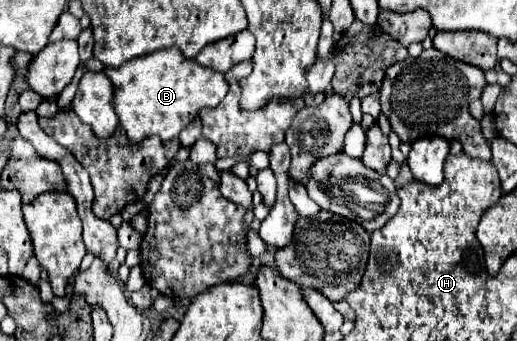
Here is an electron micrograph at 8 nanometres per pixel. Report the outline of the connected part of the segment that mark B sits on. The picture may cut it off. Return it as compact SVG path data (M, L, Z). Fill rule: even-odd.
M177 48L137 56L119 68L105 68L105 74L115 86L115 112L133 142L141 142L153 134L161 140L177 138L201 108L215 108L229 92L229 84L221 72L201 66L197 60L187 60Z

